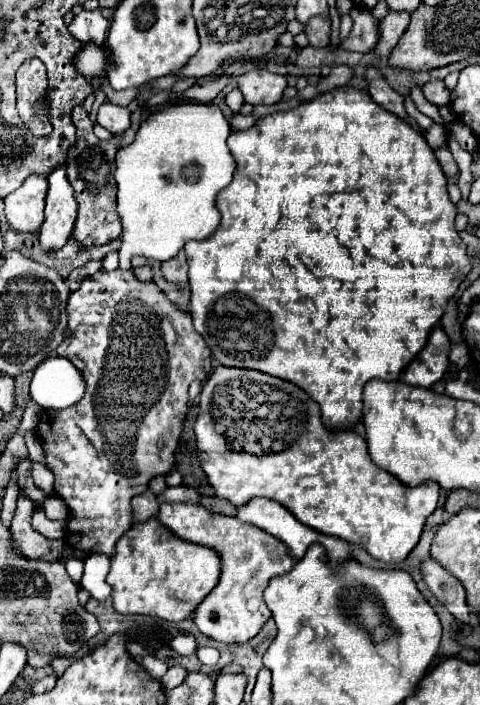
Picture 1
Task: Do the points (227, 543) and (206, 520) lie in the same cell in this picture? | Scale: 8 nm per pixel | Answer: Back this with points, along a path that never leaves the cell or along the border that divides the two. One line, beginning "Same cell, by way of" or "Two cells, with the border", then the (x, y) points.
Same cell, by way of (226, 543)

